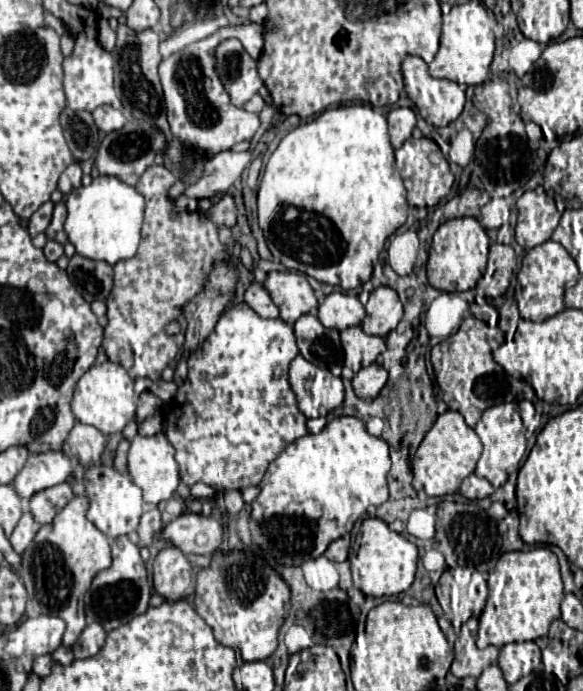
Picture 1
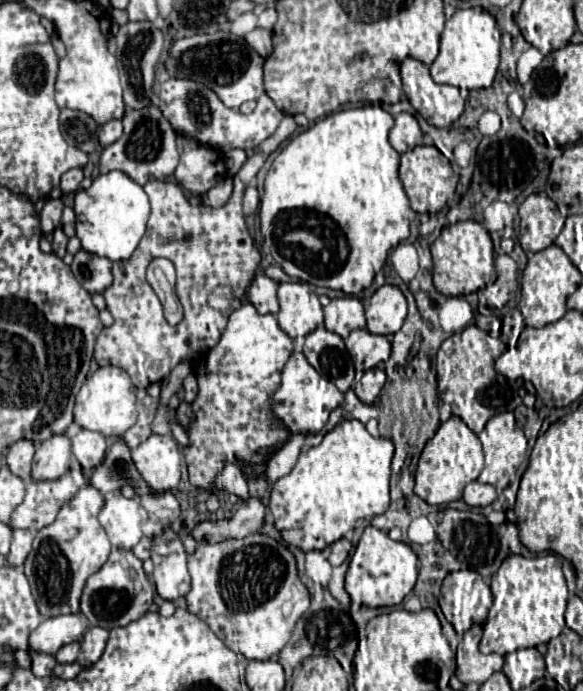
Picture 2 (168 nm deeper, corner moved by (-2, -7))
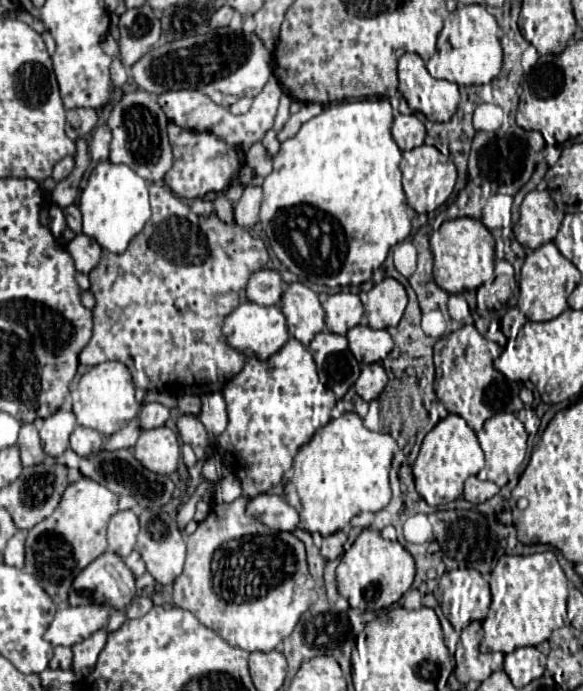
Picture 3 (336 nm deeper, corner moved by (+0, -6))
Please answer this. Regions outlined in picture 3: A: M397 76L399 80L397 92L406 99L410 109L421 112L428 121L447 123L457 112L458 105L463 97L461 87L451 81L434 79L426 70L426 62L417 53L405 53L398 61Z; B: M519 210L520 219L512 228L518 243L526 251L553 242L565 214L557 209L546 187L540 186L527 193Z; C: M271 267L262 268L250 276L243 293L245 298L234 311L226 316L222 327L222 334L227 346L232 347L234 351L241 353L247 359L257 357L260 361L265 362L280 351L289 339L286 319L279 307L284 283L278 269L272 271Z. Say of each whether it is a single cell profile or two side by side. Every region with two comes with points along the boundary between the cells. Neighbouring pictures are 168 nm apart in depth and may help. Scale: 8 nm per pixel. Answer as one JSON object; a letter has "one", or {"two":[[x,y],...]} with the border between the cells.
{"A":"one","B":"one","C":{"two":[[244,298],[262,306],[272,304],[278,306]]}}

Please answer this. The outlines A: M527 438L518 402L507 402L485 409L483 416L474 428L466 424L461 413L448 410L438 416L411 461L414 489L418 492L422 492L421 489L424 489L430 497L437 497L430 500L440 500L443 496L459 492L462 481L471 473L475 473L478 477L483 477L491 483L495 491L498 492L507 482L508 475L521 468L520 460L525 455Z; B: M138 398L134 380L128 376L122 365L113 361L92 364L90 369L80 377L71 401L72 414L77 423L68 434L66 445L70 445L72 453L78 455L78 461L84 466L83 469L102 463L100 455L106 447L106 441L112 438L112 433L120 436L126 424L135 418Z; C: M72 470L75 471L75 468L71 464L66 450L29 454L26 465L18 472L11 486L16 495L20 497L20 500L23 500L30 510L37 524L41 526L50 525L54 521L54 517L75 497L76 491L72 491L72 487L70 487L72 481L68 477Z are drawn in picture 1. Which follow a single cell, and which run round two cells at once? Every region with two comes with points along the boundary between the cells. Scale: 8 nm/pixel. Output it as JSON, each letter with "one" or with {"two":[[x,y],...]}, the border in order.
{"A":{"two":[[474,428],[473,430],[482,445],[474,472]]},"B":{"two":[[77,422],[84,422],[95,426],[108,438]]},"C":{"two":[[69,481],[60,482],[40,490],[25,504]]}}

